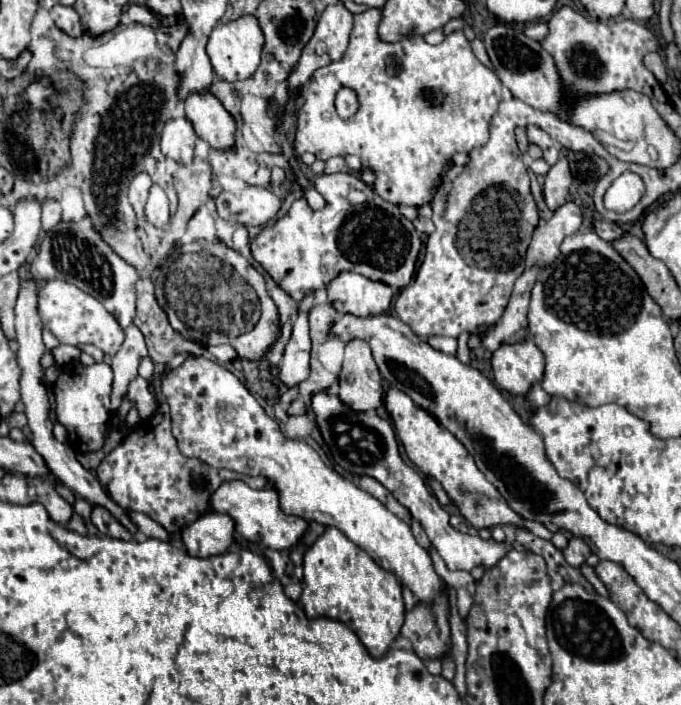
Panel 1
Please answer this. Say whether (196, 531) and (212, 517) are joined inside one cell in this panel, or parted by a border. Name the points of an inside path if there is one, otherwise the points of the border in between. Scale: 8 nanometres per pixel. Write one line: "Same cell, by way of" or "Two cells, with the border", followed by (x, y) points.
Same cell, by way of (204, 525)

